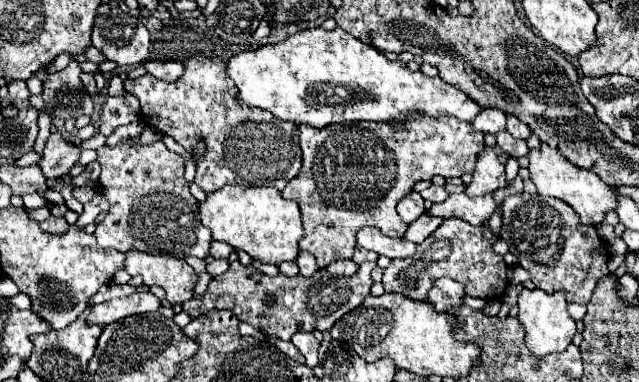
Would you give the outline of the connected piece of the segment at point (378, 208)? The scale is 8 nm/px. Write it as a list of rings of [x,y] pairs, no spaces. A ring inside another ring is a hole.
[[[412,113],[402,127],[390,123],[332,123],[330,127],[316,129],[300,123],[298,133],[302,149],[302,169],[294,177],[294,181],[290,179],[290,183],[284,187],[282,197],[294,199],[298,203],[304,225],[300,249],[312,253],[322,269],[332,261],[350,259],[356,249],[356,233],[366,225],[378,227],[388,237],[402,237],[408,225],[402,223],[396,205],[406,193],[410,193],[412,185],[422,179],[432,179],[434,175],[448,179],[472,173],[476,159],[484,149],[484,133],[476,131],[472,123],[454,117],[430,119],[428,115],[420,113]]]

